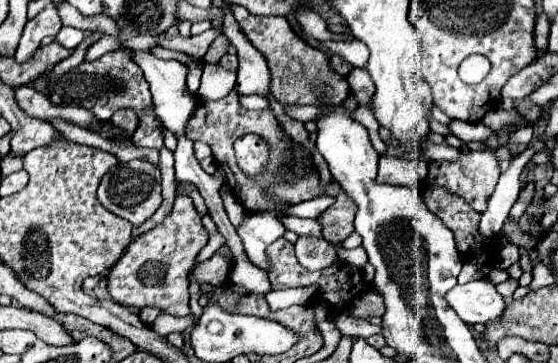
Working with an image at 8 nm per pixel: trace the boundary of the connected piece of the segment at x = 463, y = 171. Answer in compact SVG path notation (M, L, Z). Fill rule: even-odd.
M504 129L504 133L496 133L496 137L490 137L484 141L484 145L490 151L470 151L470 153L462 153L458 161L436 161L430 163L428 167L428 183L436 183L436 185L444 185L446 189L452 189L452 193L460 193L460 197L464 197L472 209L476 209L478 213L484 213L490 195L494 193L494 187L498 183L500 177L500 169L498 169L498 159L492 155L492 151L498 145L504 145L506 137L510 135L512 129Z

